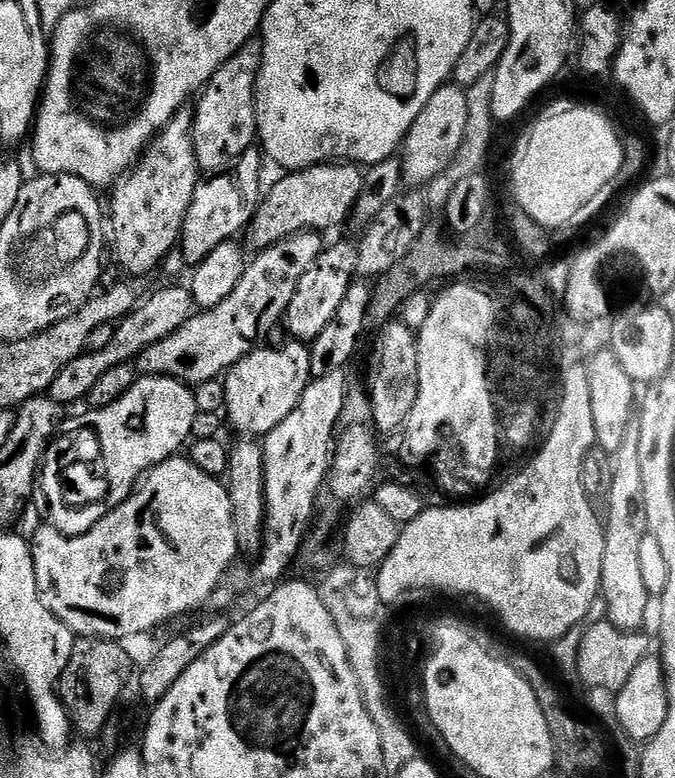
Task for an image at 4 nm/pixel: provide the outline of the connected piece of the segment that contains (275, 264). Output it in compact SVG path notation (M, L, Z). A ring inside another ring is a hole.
M311 230L287 236L265 252L257 252L245 267L238 286L230 298L222 298L218 306L197 311L170 338L154 342L134 361L137 373L144 376L170 376L174 380L195 386L223 377L242 357L250 354L261 343L263 336L272 332L276 323L285 319L290 298L302 282L302 274L314 266L314 258L326 247L325 237Z

